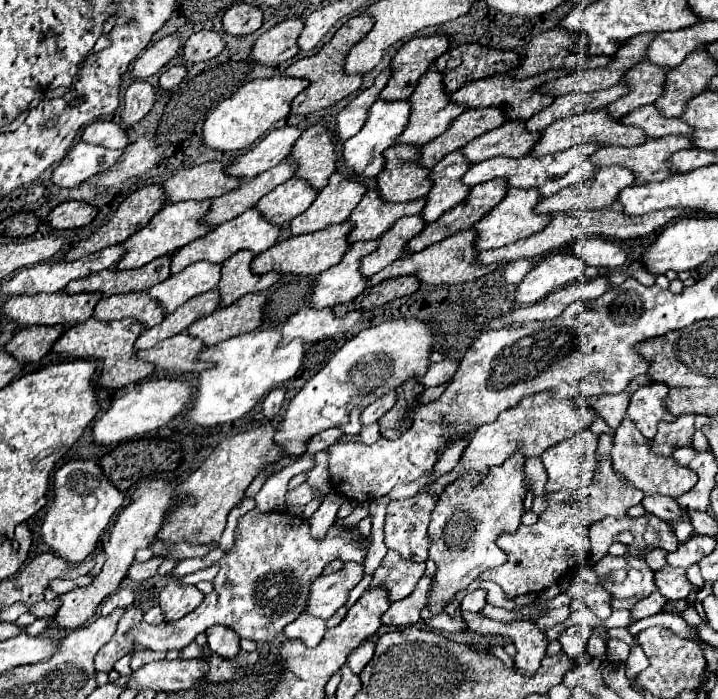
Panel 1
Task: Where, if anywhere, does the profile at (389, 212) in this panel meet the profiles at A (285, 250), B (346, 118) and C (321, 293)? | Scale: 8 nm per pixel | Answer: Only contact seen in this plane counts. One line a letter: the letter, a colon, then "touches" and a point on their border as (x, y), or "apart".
A: touches (350, 232)
B: apart
C: touches (364, 240)

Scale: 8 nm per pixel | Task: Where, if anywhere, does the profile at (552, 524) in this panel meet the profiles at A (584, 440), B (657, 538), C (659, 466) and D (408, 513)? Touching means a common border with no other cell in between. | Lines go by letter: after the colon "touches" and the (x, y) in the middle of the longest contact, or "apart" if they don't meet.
A: touches (596, 450)
B: touches (597, 521)
C: touches (619, 475)
D: apart

